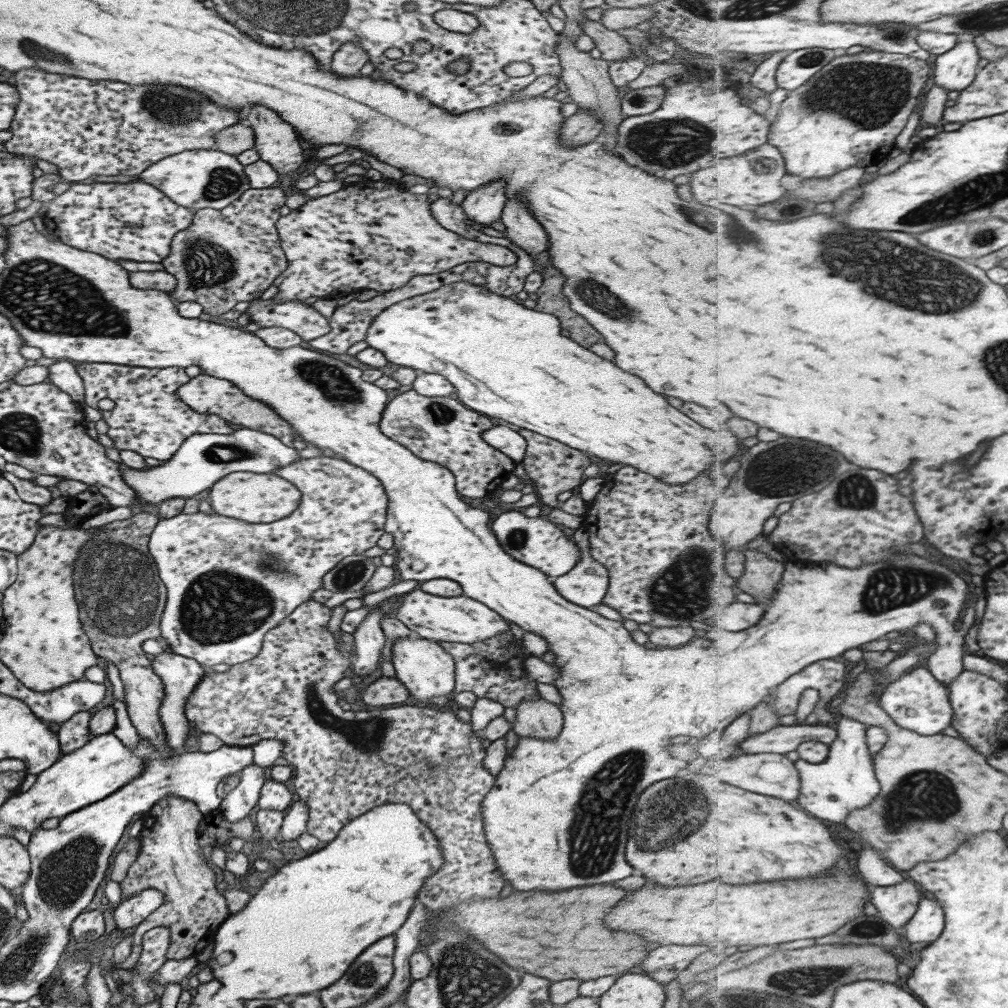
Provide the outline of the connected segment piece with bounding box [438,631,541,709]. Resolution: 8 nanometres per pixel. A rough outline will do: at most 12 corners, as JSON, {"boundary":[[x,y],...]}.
{"boundary":[[512,631],[438,641],[456,662],[455,689],[506,709],[541,698]]}

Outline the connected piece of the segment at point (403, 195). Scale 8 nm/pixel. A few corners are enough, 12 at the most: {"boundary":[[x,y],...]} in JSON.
{"boundary":[[362,178],[278,219],[272,302],[384,293],[516,254]]}

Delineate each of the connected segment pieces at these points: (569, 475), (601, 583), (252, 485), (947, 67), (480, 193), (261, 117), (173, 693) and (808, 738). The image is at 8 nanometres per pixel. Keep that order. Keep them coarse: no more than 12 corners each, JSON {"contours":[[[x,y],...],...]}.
{"contours":[[[530,430],[520,466],[547,510],[582,484],[590,454]],[[575,530],[581,556],[551,579],[568,602],[602,603],[609,572],[590,554],[588,532]],[[230,474],[211,486],[214,513],[250,524],[290,516],[302,500],[276,474]],[[974,41],[939,55],[935,82],[970,88],[982,69]],[[506,181],[470,191],[461,205],[468,219],[490,226],[501,218]],[[276,112],[245,113],[254,149],[278,174],[304,156],[298,134]],[[155,656],[164,684],[160,722],[174,755],[184,752],[191,722],[188,696],[205,672],[196,660]],[[778,725],[749,737],[742,754],[788,754],[802,743],[834,744],[839,729]]]}

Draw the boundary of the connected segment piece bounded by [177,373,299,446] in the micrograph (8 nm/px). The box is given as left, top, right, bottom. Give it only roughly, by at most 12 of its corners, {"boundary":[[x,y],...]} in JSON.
{"boundary":[[201,373],[177,396],[195,412],[271,434],[294,428],[230,381]]}

